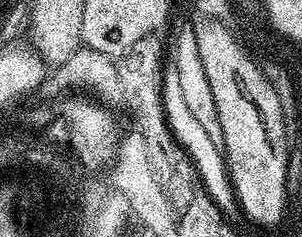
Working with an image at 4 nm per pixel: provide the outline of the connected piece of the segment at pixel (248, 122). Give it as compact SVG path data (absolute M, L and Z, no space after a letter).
M215 20L198 23L196 30L199 58L207 73L207 82L211 82L215 110L219 110L219 122L223 126L223 155L237 203L250 221L277 220L277 212L281 212L281 168L285 168L277 100L273 100L269 84L257 76L253 64L241 60L241 52L233 52L233 44L227 42L227 33L224 28L215 27Z

